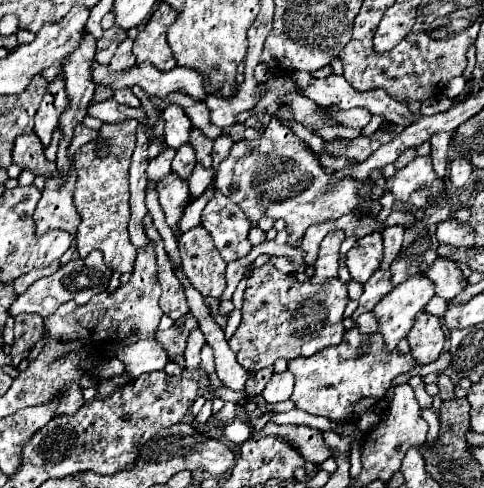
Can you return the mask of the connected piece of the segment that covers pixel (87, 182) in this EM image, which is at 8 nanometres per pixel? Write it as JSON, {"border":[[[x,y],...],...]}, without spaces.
{"border":[[[132,118],[116,124],[104,124],[98,130],[98,138],[90,144],[84,144],[74,156],[74,168],[78,174],[74,206],[82,218],[76,236],[78,254],[82,256],[90,254],[92,250],[100,250],[104,262],[112,268],[112,272],[118,274],[130,274],[136,260],[136,248],[128,234],[128,168],[136,146],[136,126],[138,122]]]}

